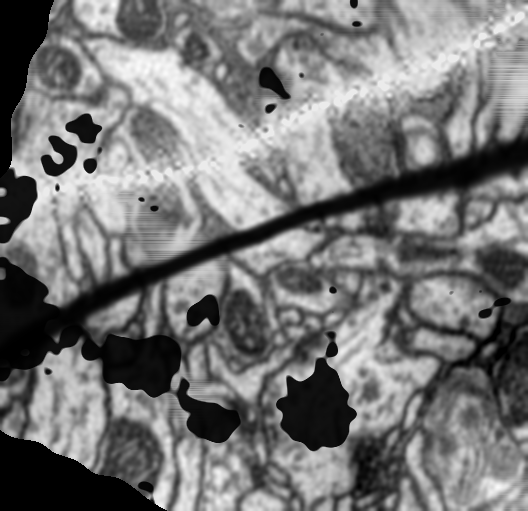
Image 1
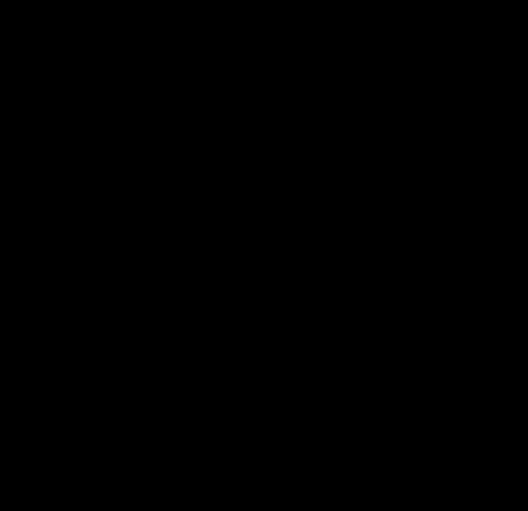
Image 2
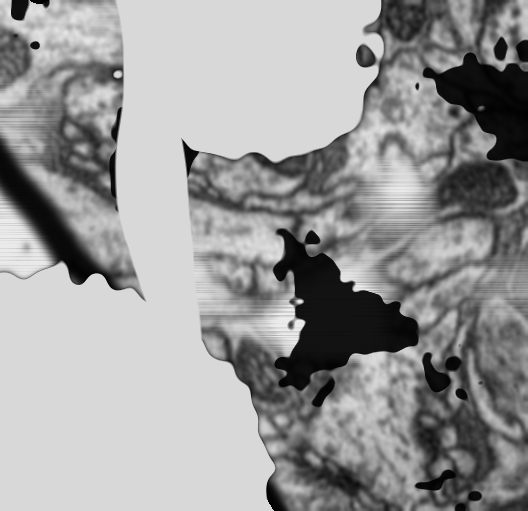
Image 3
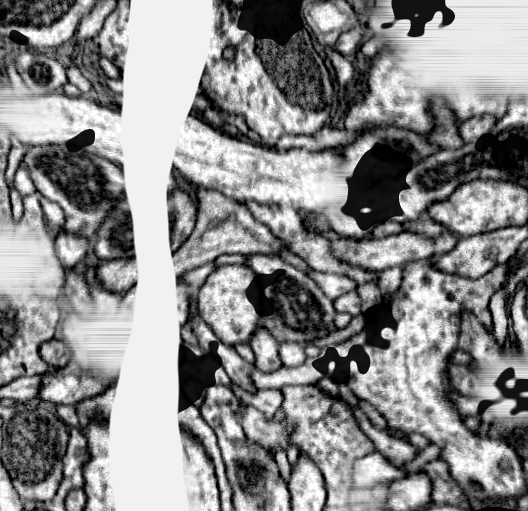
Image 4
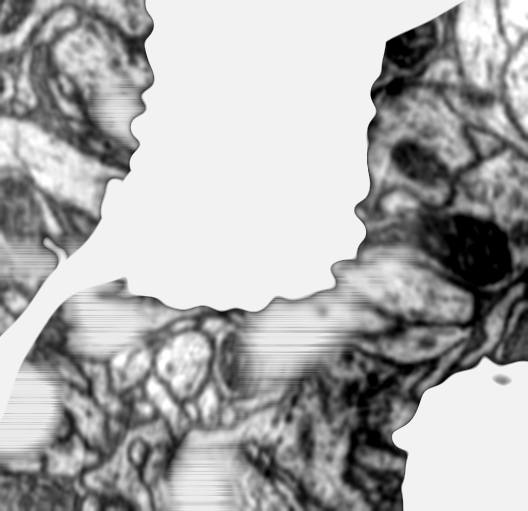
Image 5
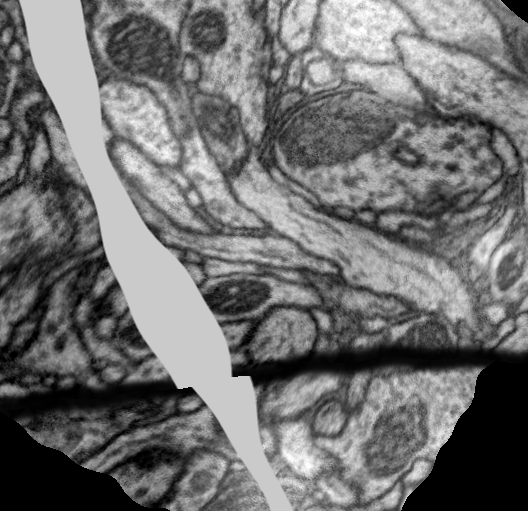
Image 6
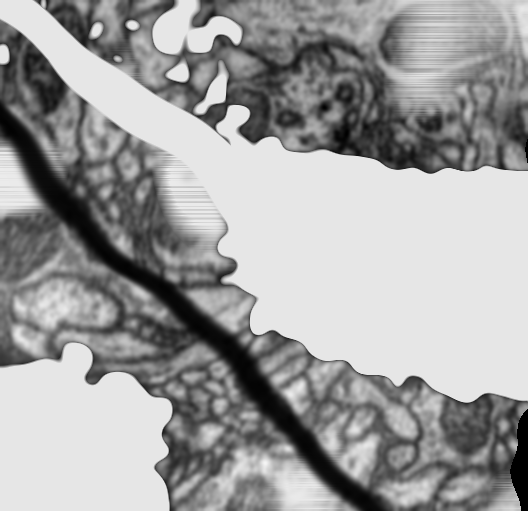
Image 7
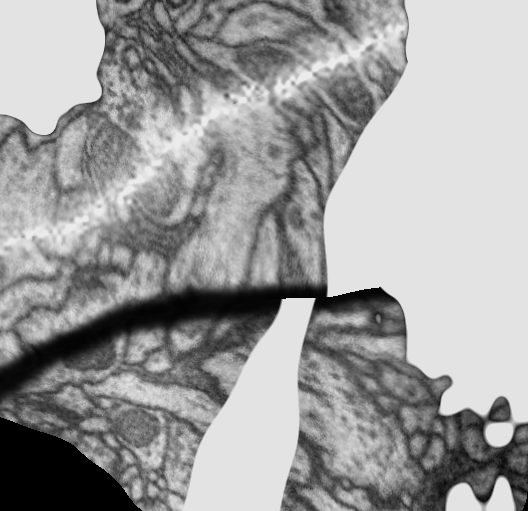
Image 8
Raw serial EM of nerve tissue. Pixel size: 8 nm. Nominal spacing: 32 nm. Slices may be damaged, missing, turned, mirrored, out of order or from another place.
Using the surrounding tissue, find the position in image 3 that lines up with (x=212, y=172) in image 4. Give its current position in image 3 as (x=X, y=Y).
(x=99, y=251)

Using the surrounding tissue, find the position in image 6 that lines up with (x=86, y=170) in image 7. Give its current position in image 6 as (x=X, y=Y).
(x=274, y=45)

